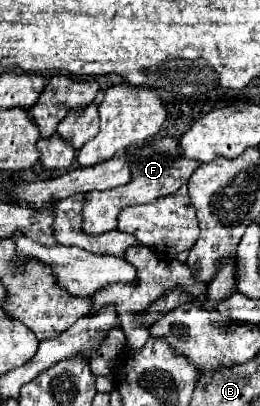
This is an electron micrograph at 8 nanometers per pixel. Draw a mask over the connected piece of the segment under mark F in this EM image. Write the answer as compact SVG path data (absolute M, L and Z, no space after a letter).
M159 137L153 139L141 147L127 149L127 155L131 157L131 169L133 179L131 183L123 187L113 187L109 191L91 191L85 195L85 207L83 207L83 231L89 233L103 233L103 231L116 230L118 228L118 215L123 207L139 205L139 203L151 203L155 199L161 199L165 195L173 195L183 185L189 183L193 171L197 169L197 163L193 159L179 159L179 145L171 137Z

